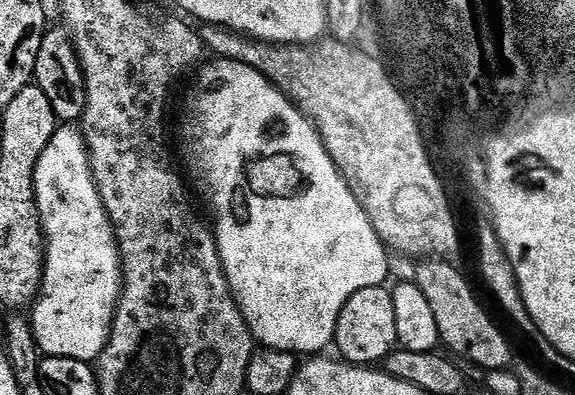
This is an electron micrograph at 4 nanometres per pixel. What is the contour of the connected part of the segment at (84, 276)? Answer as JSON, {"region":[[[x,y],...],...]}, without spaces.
{"region":[[[60,138],[48,143],[40,160],[42,166],[52,166],[52,182],[50,186],[35,187],[36,210],[42,222],[74,224],[74,240],[66,236],[64,226],[54,228],[46,237],[44,271],[56,272],[56,338],[44,338],[44,342],[54,342],[54,350],[66,350],[66,358],[96,362],[112,335],[112,319],[120,302],[120,250],[100,191],[96,189],[96,179],[82,172],[80,162],[87,162],[89,158],[80,154],[81,146],[72,144],[76,154],[72,152],[68,156],[66,148],[60,148]]]}

